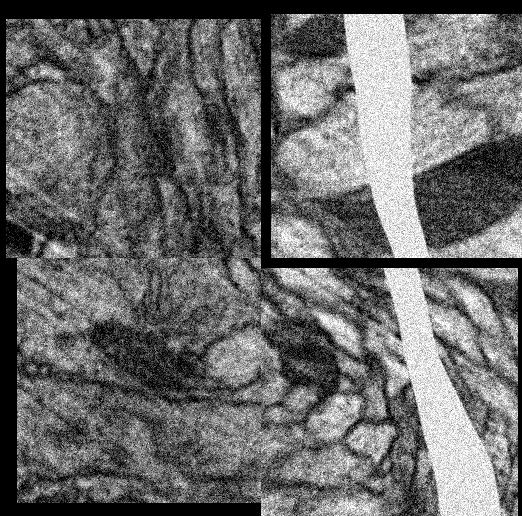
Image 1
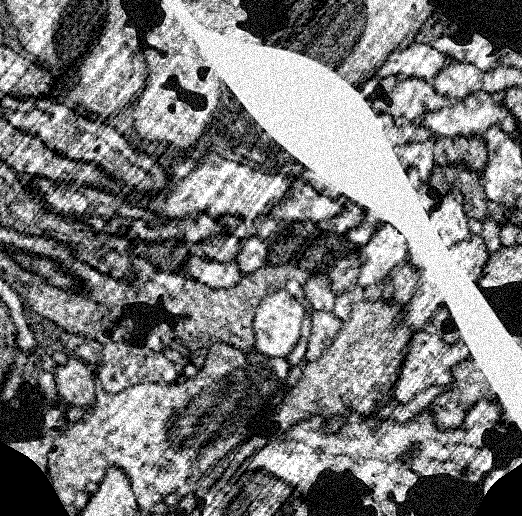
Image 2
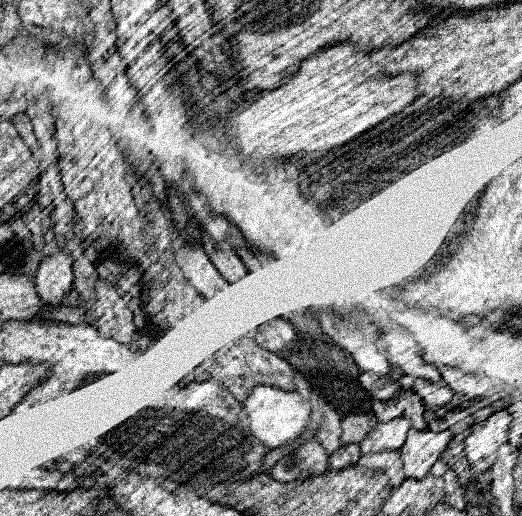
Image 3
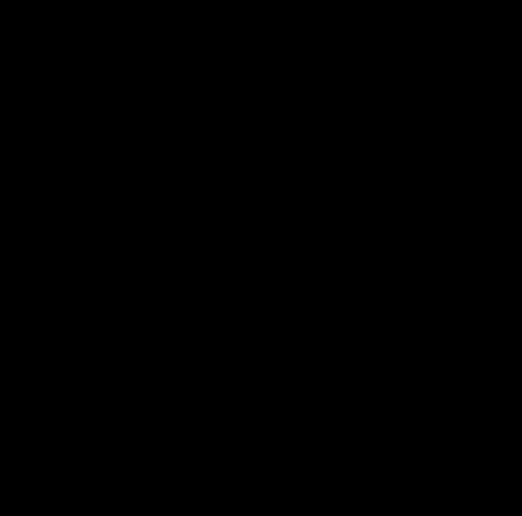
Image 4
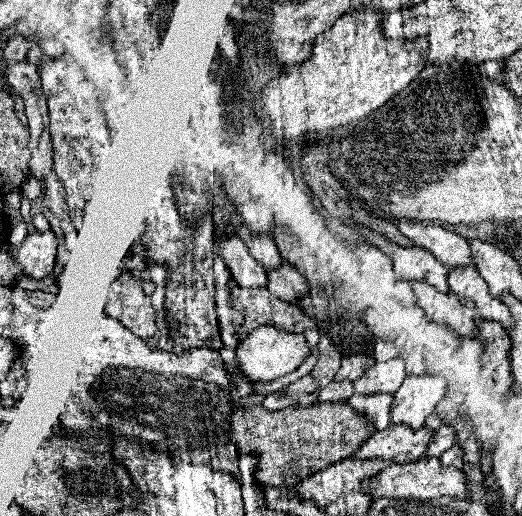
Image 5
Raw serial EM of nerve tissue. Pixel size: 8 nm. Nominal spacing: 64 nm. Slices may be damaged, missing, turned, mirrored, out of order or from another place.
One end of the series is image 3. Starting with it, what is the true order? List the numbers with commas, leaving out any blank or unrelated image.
3, 5, 2, 1

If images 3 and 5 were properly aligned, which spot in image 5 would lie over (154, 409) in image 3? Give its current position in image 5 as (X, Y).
(150, 371)

